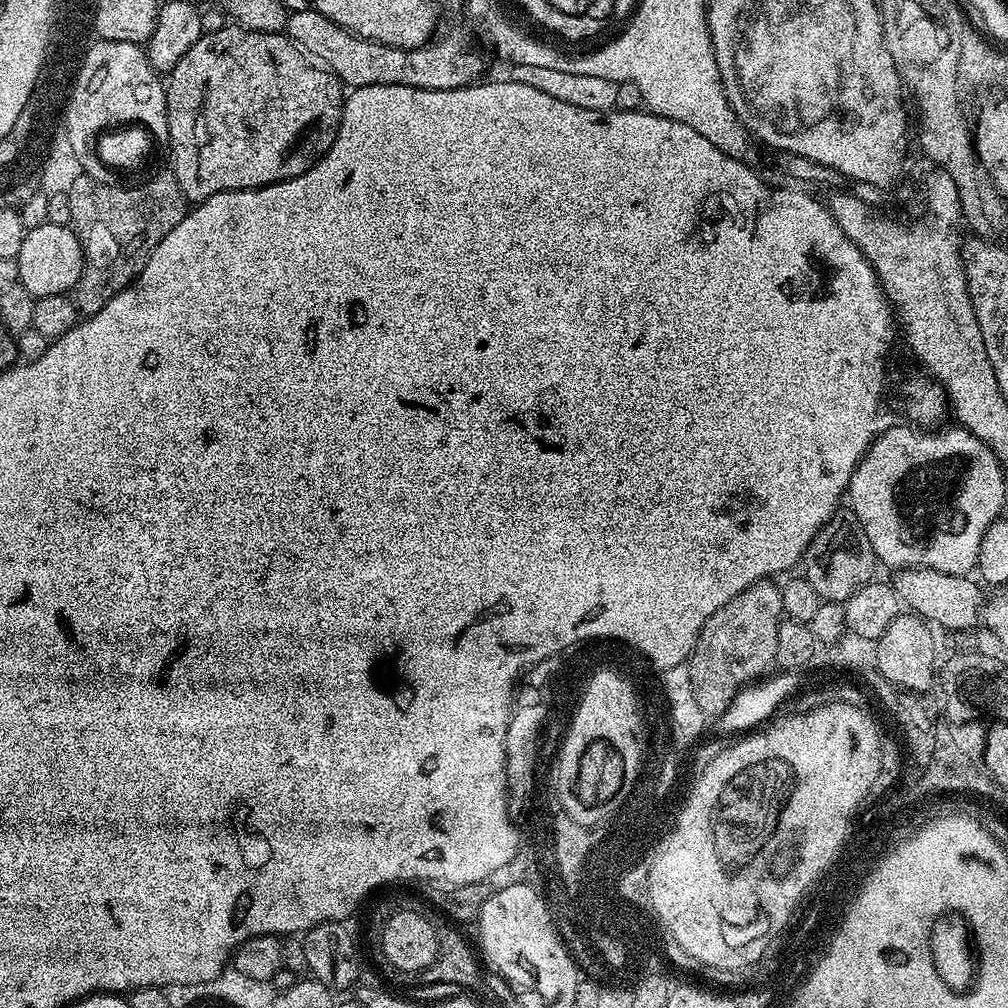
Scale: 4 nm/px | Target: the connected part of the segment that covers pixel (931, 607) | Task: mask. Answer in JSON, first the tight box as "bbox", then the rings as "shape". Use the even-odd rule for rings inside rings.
{"bbox":[890,568,986,631],"shape":[[[902,568],[893,571],[891,576],[890,583],[897,599],[912,604],[911,615],[930,624],[940,622],[942,627],[956,631],[969,631],[981,623],[986,596],[980,593],[981,585],[971,575],[955,576],[933,568]]]}

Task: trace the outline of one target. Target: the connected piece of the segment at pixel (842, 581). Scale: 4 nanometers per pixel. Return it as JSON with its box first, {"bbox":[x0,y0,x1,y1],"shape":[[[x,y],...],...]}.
{"bbox":[802,508,878,603],"shape":[[[850,508],[837,509],[812,539],[802,561],[805,580],[817,591],[821,601],[827,603],[846,602],[863,585],[873,581],[875,568],[878,568],[878,561],[870,538],[866,537],[862,524]]]}

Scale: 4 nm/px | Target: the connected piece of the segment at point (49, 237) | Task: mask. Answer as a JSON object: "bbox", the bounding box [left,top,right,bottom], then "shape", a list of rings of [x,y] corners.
{"bbox":[16,223,84,297],"shape":[[[67,223],[41,224],[24,234],[16,258],[19,283],[34,297],[62,296],[71,293],[84,269],[84,251],[79,238]]]}

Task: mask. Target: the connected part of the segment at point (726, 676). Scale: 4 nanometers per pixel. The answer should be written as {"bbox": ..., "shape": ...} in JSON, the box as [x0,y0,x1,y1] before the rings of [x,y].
{"bbox":[686,578,783,712],"shape":[[[772,578],[755,580],[734,594],[726,606],[710,614],[706,626],[702,626],[698,634],[692,655],[686,661],[699,709],[709,712],[728,709],[742,688],[765,679],[773,671],[783,616],[780,584]]]}

